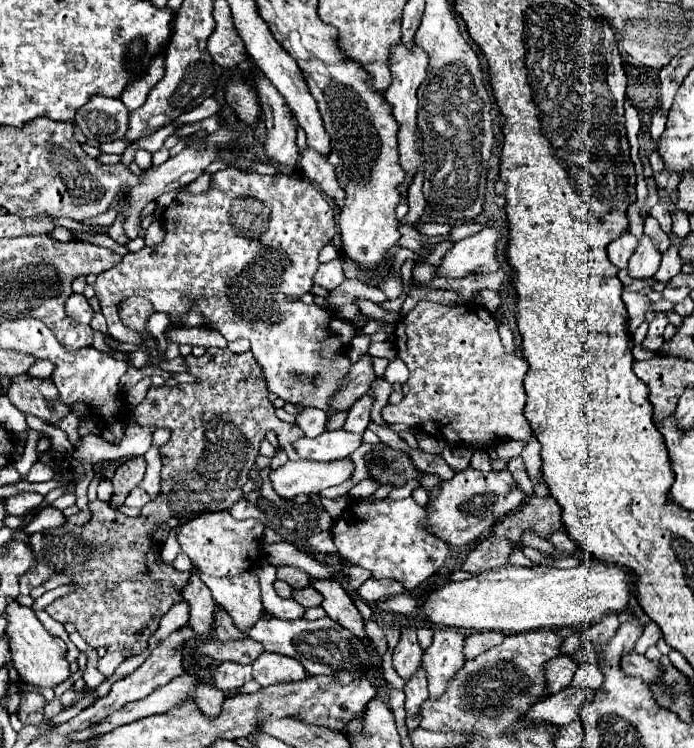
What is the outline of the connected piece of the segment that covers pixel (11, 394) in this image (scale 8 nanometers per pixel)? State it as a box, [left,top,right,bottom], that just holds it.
[6,372,70,424]

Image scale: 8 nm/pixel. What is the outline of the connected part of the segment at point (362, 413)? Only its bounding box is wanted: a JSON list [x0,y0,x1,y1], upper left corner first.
[344,392,374,434]

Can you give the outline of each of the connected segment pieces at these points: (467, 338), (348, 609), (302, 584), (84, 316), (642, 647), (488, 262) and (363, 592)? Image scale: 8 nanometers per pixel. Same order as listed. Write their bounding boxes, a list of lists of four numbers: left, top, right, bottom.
[[382,300,540,478],[314,580,366,640],[278,566,312,590],[66,294,94,324],[636,622,660,654],[440,228,500,278],[358,578,404,604]]

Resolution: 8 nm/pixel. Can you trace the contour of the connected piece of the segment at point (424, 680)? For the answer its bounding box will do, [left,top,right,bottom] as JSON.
[404,666,428,730]

